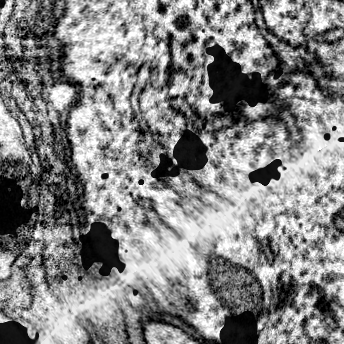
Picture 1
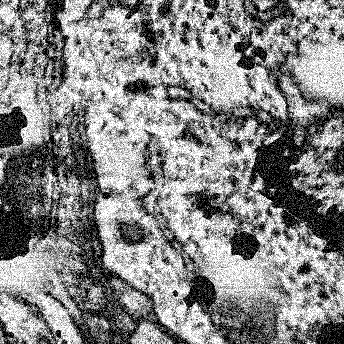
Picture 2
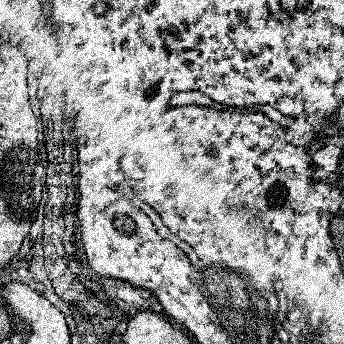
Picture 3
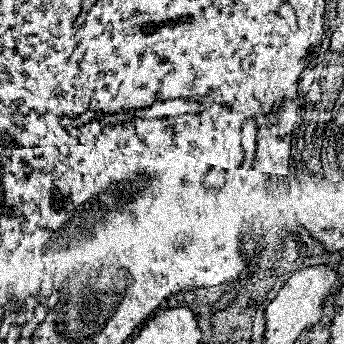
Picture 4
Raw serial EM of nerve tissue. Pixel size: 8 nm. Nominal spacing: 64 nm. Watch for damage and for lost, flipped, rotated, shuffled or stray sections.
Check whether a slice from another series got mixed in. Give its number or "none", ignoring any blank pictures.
none

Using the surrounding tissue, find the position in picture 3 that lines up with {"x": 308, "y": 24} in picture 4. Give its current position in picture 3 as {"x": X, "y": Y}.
{"x": 64, "y": 21}

